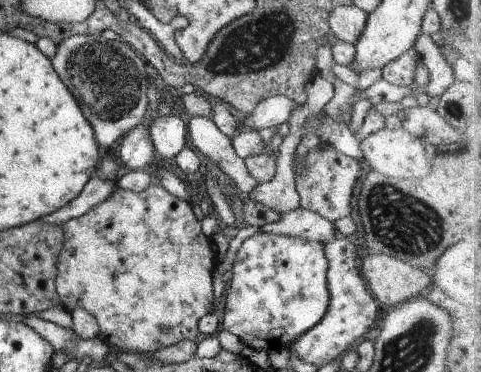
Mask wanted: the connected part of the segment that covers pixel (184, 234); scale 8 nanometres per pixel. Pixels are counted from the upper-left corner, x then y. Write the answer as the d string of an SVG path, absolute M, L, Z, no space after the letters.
M150 183L146 189L137 192L116 188L102 203L89 209L80 217L64 222L62 231L63 246L57 257L55 277L57 301L68 312L76 308L89 311L89 314L96 318L100 331L99 338L105 344L112 349L145 353L153 352L178 341L196 339L198 319L212 311L212 274L216 268L216 257L209 236L202 233L201 221L196 219L191 205L186 200L172 195L158 183Z

